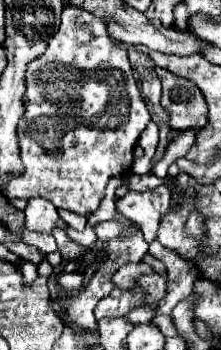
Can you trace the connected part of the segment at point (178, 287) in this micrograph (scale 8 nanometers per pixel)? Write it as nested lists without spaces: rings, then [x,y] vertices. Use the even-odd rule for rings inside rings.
[[[159,240],[151,242],[149,254],[167,266],[167,292],[165,292],[163,300],[159,300],[155,304],[155,308],[159,314],[169,316],[171,310],[177,306],[177,302],[185,300],[189,296],[193,280],[199,278],[199,272],[185,258],[177,256],[177,252],[163,248],[159,244]]]

